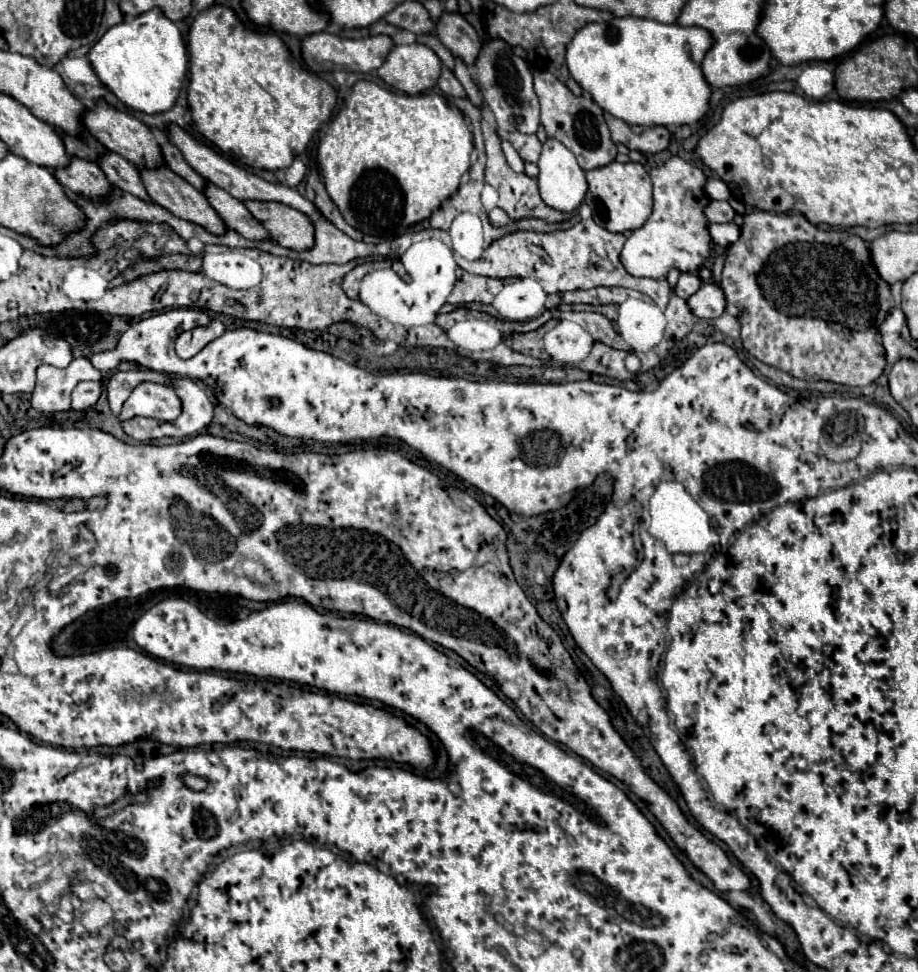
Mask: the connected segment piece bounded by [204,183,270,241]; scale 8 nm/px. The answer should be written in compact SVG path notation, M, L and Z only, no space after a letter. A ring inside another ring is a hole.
M210 185L204 189L204 195L208 199L208 203L216 209L216 213L224 219L226 227L240 233L242 237L250 239L250 241L262 241L262 239L270 239L270 233L264 229L264 225L252 217L252 213L246 209L246 205L238 199L234 199L230 193L226 193L224 189Z

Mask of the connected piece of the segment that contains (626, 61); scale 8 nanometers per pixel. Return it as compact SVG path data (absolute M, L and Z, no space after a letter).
M614 17L610 23L584 25L566 45L566 65L596 105L630 125L692 125L708 111L710 85L700 71L700 63L710 47L712 37L702 27Z

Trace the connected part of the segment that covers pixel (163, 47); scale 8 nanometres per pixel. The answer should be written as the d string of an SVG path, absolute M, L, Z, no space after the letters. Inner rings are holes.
M150 9L110 27L100 41L90 47L88 59L100 83L104 83L126 107L148 115L172 109L188 71L188 53L182 35L160 9Z

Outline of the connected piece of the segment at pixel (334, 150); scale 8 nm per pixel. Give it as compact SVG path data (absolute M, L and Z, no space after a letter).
M356 81L344 107L330 121L330 129L318 145L318 163L326 191L342 211L346 223L366 235L392 239L428 219L458 189L462 175L470 167L472 147L472 133L462 111L450 107L442 95L406 95L372 81Z

